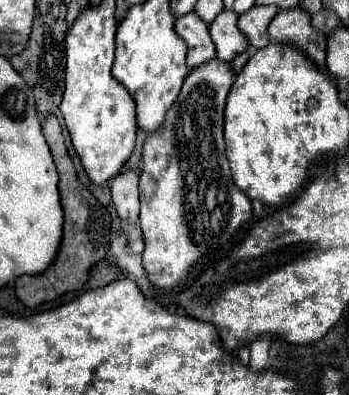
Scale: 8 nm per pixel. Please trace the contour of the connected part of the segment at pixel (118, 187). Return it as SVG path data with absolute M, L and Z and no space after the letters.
M123 170L111 180L113 204L121 220L137 222L139 218L139 174L137 170Z

